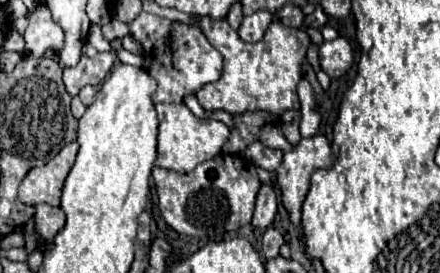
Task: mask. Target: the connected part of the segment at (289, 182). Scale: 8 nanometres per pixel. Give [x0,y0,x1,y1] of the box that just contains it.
[276,135,332,237]

